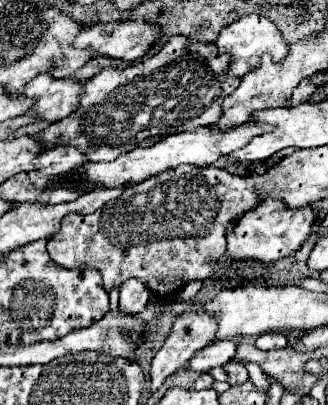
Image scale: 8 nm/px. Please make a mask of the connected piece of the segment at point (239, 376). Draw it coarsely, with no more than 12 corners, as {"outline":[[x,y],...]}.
{"outline":[[227,362],[227,382],[231,386],[249,380],[243,364]]}

